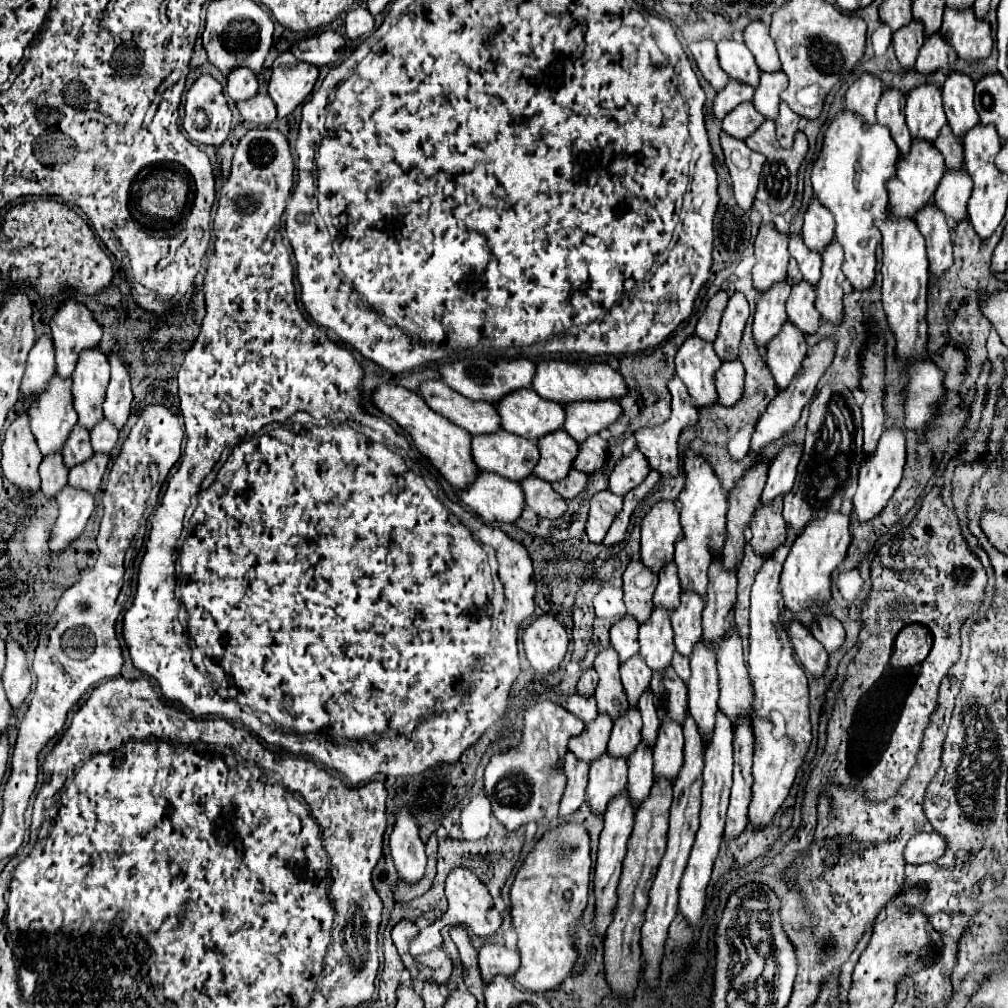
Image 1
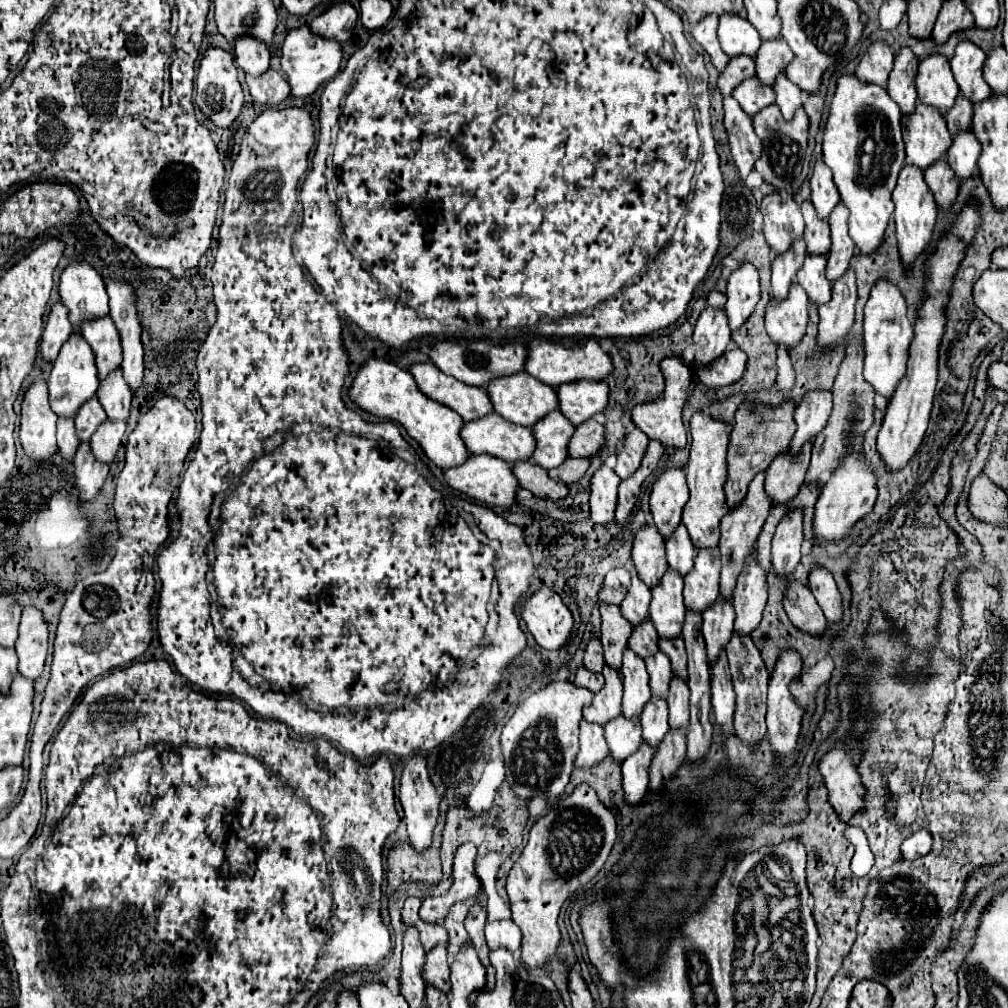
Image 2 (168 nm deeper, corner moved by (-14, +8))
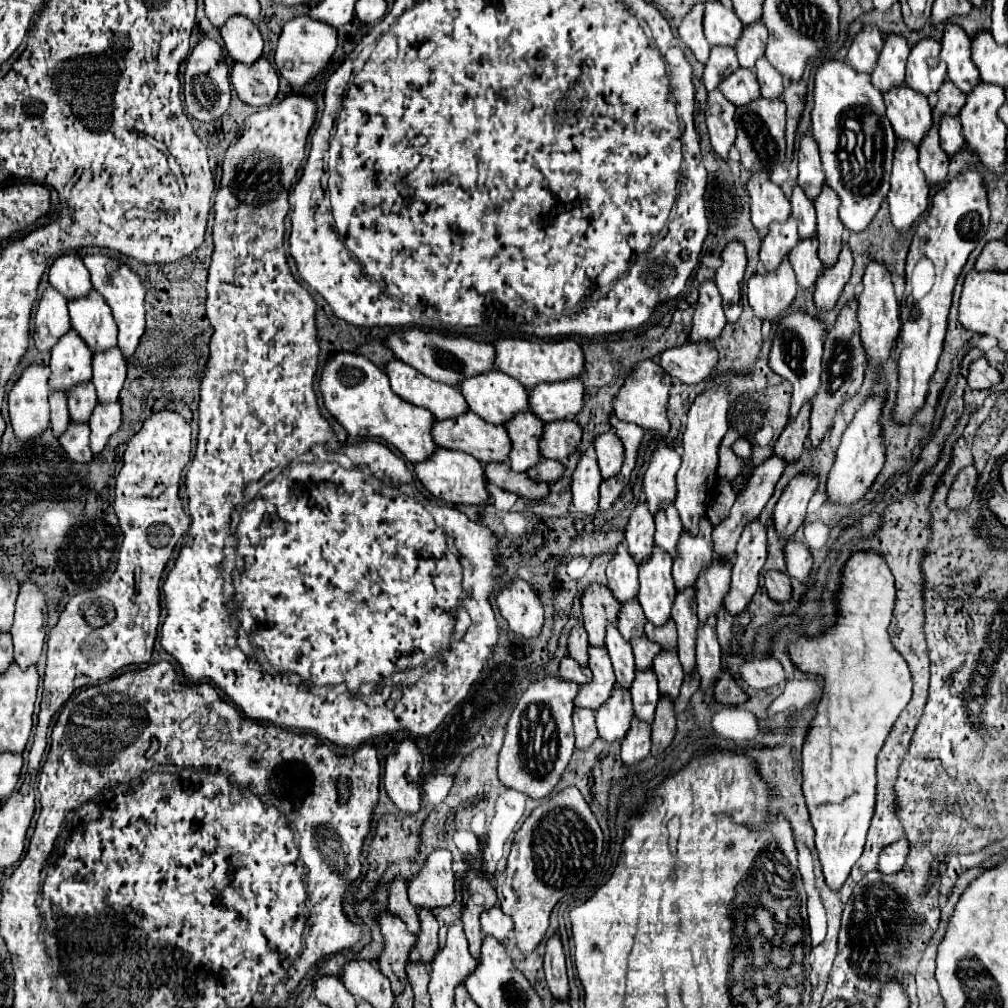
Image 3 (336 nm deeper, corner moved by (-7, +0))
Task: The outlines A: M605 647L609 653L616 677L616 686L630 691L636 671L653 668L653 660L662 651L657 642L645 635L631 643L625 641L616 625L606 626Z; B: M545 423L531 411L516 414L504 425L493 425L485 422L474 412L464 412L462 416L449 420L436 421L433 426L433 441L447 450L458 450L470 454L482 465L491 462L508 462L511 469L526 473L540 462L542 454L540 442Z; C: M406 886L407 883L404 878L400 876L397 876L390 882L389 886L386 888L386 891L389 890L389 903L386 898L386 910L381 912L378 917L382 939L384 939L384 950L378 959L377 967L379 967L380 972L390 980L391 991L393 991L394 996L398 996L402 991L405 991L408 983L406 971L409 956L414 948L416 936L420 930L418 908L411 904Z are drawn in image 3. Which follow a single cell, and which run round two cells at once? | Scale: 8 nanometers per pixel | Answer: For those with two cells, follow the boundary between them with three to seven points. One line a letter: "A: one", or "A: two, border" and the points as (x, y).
A: two, border (630, 643), (633, 657), (636, 670)
B: two, border (504, 425), (511, 443), (507, 461)
C: two, border (385, 910), (398, 917), (406, 925), (406, 929), (415, 937)

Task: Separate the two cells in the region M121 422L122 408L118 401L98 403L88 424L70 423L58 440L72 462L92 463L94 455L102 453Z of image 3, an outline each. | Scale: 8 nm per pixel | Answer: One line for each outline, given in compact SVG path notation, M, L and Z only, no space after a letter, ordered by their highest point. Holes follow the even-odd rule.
M118 401L109 404L98 403L88 422L90 429L90 450L94 455L102 453L122 422L122 408Z
M70 423L69 428L58 440L72 462L92 463L94 454L90 450L90 429L88 424Z

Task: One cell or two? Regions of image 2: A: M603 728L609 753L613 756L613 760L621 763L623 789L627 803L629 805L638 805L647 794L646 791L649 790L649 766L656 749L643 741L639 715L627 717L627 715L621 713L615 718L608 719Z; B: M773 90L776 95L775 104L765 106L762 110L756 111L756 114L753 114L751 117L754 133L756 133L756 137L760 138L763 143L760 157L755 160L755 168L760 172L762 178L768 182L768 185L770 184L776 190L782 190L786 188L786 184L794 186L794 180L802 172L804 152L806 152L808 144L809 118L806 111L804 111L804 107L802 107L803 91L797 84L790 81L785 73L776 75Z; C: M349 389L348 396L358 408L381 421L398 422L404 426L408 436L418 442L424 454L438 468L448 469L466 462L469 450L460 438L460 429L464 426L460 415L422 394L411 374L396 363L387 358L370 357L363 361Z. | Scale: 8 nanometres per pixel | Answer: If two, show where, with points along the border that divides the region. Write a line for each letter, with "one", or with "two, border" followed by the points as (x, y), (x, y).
A: two, border (643, 741), (639, 744), (637, 750), (630, 753), (621, 763)
B: two, border (775, 102), (785, 118), (790, 118), (793, 112), (798, 107), (801, 107)
C: one

